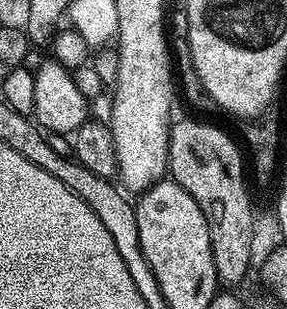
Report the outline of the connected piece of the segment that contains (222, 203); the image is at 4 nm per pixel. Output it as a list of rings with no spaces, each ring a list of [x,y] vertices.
[[[183,118],[172,121],[171,135],[169,136],[169,156],[167,157],[167,168],[169,171],[170,181],[176,182],[181,188],[185,188],[185,192],[189,192],[189,196],[193,196],[193,200],[197,200],[197,204],[201,208],[201,212],[205,216],[205,220],[209,224],[209,240],[213,248],[213,264],[215,271],[219,277],[220,283],[239,282],[247,274],[247,269],[251,266],[251,245],[255,242],[255,210],[251,207],[251,194],[247,191],[247,178],[243,175],[243,158],[245,162],[245,154],[239,151],[240,143],[230,138],[225,131],[219,126],[210,126],[207,122],[194,122],[191,118]]]

